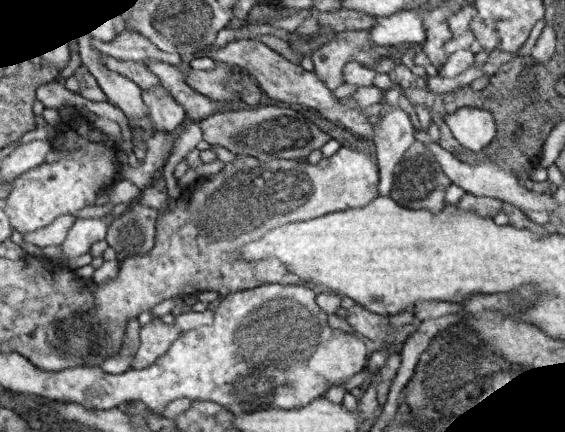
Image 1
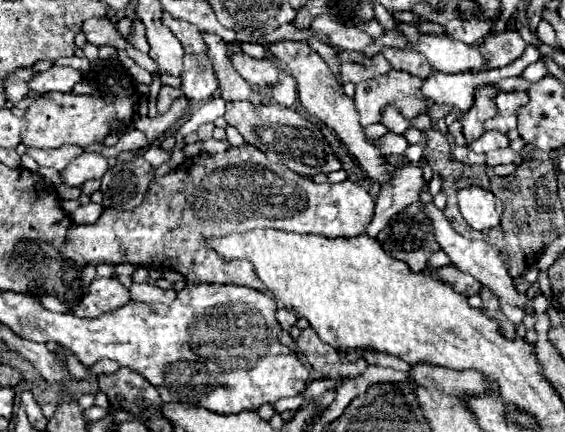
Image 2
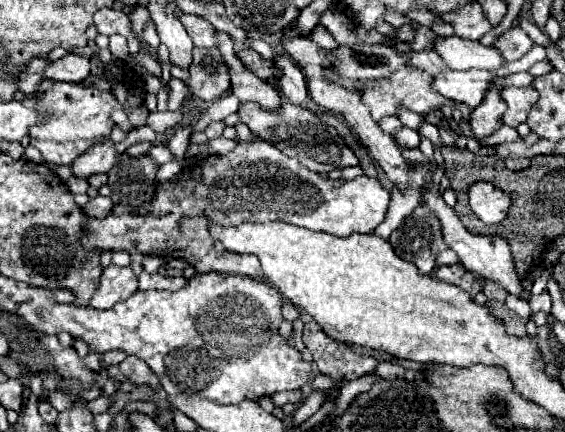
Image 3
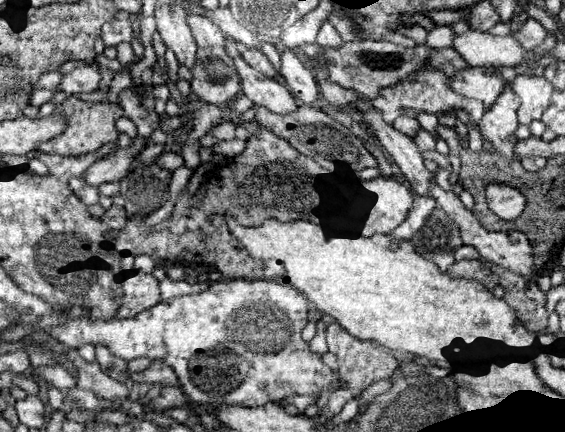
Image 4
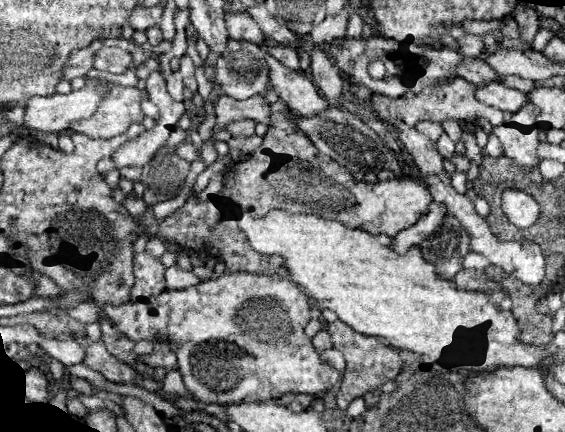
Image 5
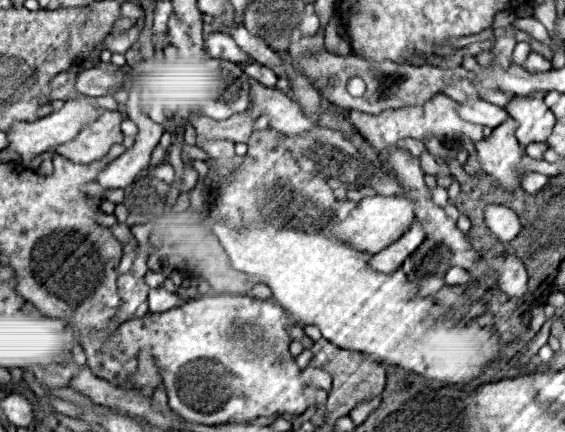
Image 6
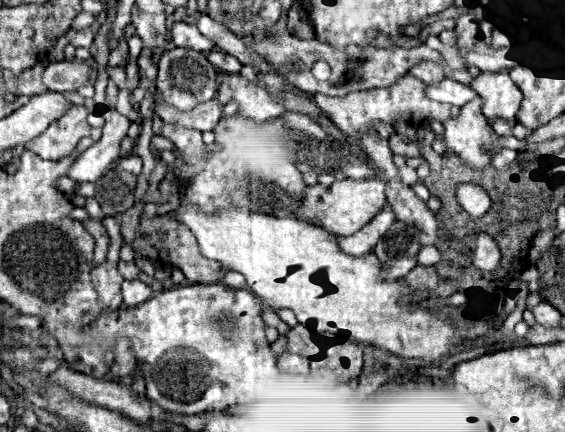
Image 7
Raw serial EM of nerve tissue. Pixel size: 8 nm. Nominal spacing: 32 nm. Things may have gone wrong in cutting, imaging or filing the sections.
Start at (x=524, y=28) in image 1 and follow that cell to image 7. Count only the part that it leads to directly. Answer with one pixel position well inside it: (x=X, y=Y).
(x=547, y=94)

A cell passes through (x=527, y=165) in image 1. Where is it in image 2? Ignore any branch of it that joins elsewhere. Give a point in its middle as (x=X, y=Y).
(x=537, y=209)

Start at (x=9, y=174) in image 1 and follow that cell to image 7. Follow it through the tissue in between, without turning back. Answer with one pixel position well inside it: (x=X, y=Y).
(x=67, y=76)

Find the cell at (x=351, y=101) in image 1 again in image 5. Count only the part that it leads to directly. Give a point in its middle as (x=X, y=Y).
(x=445, y=144)

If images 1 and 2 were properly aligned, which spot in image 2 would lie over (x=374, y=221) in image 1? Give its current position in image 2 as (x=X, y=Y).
(x=352, y=254)

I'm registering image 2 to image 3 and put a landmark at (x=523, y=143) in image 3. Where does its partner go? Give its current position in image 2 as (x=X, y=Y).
(x=513, y=148)

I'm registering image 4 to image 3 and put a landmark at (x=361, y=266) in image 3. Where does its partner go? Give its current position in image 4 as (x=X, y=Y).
(x=385, y=266)

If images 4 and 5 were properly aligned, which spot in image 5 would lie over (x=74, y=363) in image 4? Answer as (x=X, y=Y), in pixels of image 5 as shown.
(x=81, y=340)

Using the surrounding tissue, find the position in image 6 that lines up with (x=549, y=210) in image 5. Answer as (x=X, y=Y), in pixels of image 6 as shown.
(x=531, y=224)

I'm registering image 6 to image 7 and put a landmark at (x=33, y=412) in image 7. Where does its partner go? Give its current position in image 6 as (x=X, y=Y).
(x=54, y=416)

